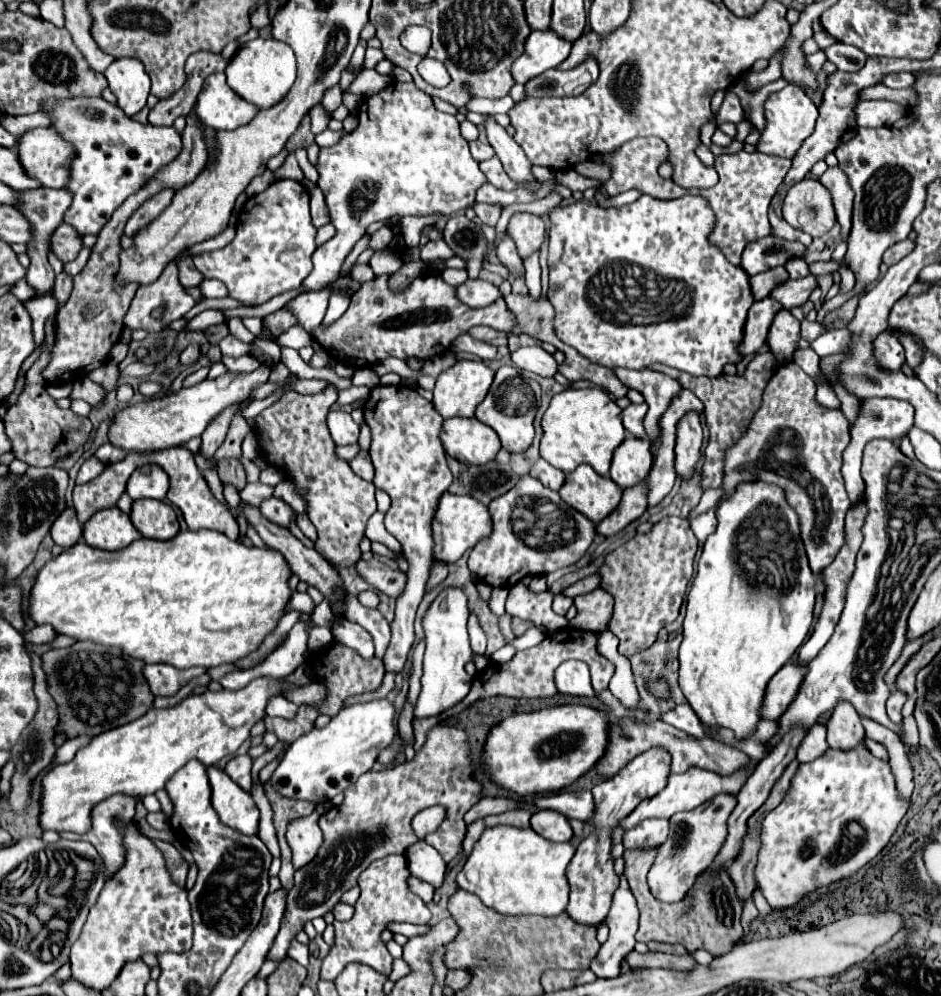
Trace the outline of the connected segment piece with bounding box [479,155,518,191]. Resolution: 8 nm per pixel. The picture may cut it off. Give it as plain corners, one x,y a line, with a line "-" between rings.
496,155
489,160
481,162
479,167
486,176
489,176
488,182
495,187
506,191
514,190
518,187
517,184
506,174

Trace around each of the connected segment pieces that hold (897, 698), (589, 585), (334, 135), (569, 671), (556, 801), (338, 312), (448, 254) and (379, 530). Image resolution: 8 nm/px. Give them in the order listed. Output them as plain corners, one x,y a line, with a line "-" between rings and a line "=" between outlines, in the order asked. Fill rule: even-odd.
893,691
891,695
889,695
889,699
887,699
887,715
889,715
889,719
893,721
893,723
901,723
901,707
903,707
903,703
905,703
905,699
907,699
907,695
905,693
897,693
897,691
=
598,574
591,575
569,586
565,589
563,594
571,598
574,598
577,595
586,594
598,588
600,581
601,578
=
327,128
325,131
315,136
315,142
319,147
330,147
336,144
346,134
347,132
345,132
344,129
332,131
=
565,661
555,671
555,683
559,693
575,697
595,697
589,667
583,661
=
575,791
575,793
557,793
535,799
541,809
555,809
563,813
567,819
591,821
595,813
595,801
591,791
=
333,293
331,299
329,299
329,309
325,313
325,319
323,319
323,327
329,327
333,325
349,307
349,297
345,295
339,295
339,293
=
429,241
427,245
421,247
421,259
427,261
435,261
435,259
451,259
455,253
449,249
449,245
445,245
445,241
=
375,513
371,519
369,519
369,523
367,523
367,539
370,541
376,541
379,543
383,543
383,545
387,545
391,551
395,551
397,555
401,553
401,545
399,545
399,541
393,537
393,535
389,535
384,525
384,514

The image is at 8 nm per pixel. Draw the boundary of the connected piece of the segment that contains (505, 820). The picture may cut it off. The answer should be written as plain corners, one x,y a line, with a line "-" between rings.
515,809
515,811
507,811
507,813
497,815
497,823
517,825
517,827
529,827
529,819
531,819
531,813
523,811
523,809

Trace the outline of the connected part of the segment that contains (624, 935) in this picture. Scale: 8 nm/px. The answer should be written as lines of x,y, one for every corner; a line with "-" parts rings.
621,877
621,885
613,895
611,911
605,919
609,927
609,939
601,945
601,951
591,961
591,969
597,977
617,977
621,973
623,957
635,947
639,911
635,897
627,885
627,879

